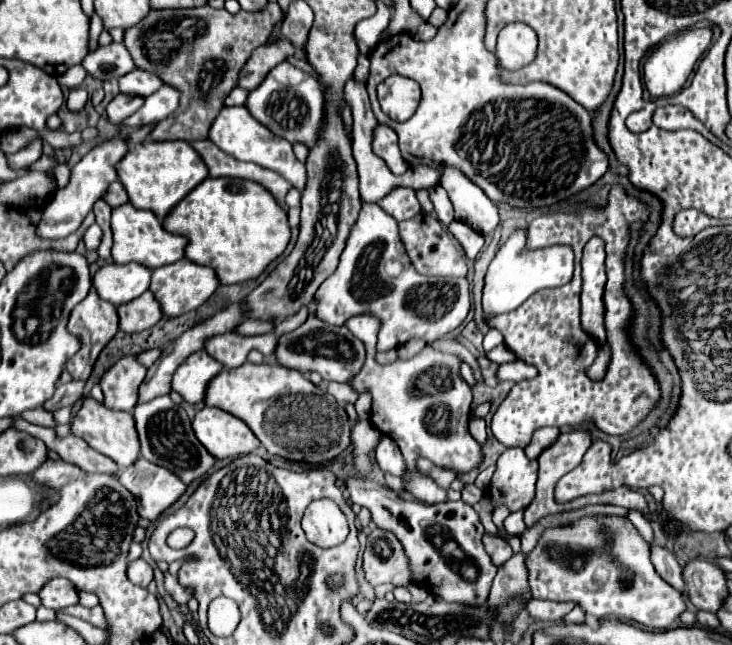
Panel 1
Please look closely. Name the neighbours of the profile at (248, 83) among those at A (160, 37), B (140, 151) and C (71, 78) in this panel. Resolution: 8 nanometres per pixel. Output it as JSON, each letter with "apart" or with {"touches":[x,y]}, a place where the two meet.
{"A":{"touches":[245,62]},"B":"apart","C":"apart"}

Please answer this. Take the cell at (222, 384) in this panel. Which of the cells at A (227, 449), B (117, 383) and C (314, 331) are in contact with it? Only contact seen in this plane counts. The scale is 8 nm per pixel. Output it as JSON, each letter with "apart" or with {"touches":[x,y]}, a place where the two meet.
{"A":{"touches":[237,418]},"B":"apart","C":{"touches":[291,368]}}

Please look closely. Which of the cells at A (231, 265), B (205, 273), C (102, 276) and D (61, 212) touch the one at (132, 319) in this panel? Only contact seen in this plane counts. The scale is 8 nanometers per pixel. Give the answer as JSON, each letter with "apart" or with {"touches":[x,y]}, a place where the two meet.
{"A":"apart","B":{"touches":[157,301]},"C":{"touches":[132,298]},"D":"apart"}

